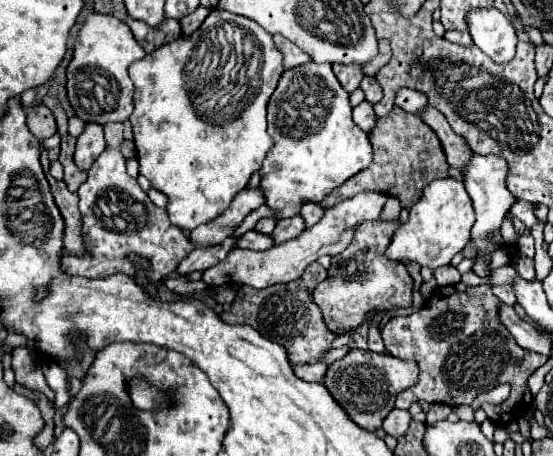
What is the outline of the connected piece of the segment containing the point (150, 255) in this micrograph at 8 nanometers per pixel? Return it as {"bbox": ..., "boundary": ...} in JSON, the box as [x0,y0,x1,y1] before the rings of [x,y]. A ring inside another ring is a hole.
{"bbox":[62,123,192,283],"boundary":[[[108,123],[104,125],[104,133],[106,133],[106,143],[108,149],[92,163],[92,167],[88,169],[88,179],[78,187],[78,207],[82,213],[82,237],[84,237],[84,247],[90,255],[74,255],[74,253],[64,253],[62,257],[62,271],[66,275],[78,275],[78,277],[86,277],[86,279],[104,279],[116,273],[128,273],[132,277],[142,272],[146,279],[150,279],[152,283],[160,283],[162,279],[166,279],[170,273],[176,271],[176,265],[192,251],[192,245],[188,241],[188,237],[170,223],[166,209],[156,207],[146,191],[140,189],[138,181],[132,179],[126,173],[126,159],[120,153],[120,145],[124,141],[122,137],[122,123]],[[130,253],[136,253],[144,259],[150,261],[150,267],[142,269],[130,261]]]}

